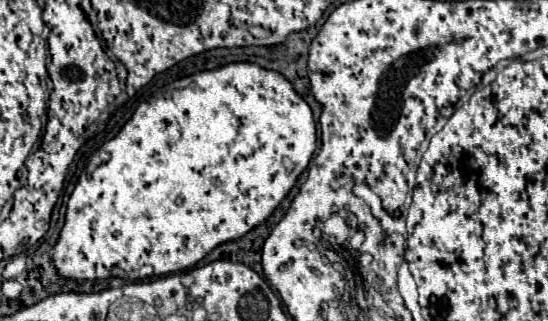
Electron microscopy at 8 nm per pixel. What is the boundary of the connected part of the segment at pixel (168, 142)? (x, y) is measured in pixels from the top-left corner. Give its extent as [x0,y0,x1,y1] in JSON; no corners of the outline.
[53,64,317,280]

